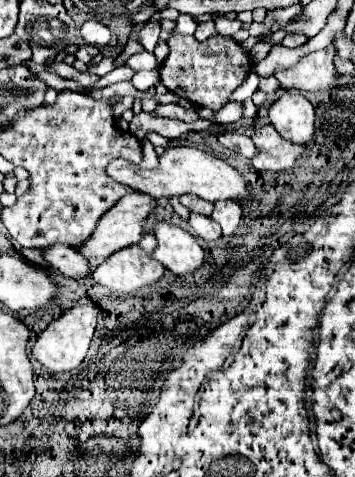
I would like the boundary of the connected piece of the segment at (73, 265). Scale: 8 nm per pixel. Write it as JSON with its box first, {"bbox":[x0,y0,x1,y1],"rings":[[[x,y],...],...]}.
{"bbox":[44,244,90,278],"rings":[[[52,244],[44,250],[44,260],[48,262],[50,268],[60,270],[64,276],[72,278],[86,278],[90,276],[90,266],[88,260],[82,256],[76,256],[76,250],[70,248],[68,244]]]}

